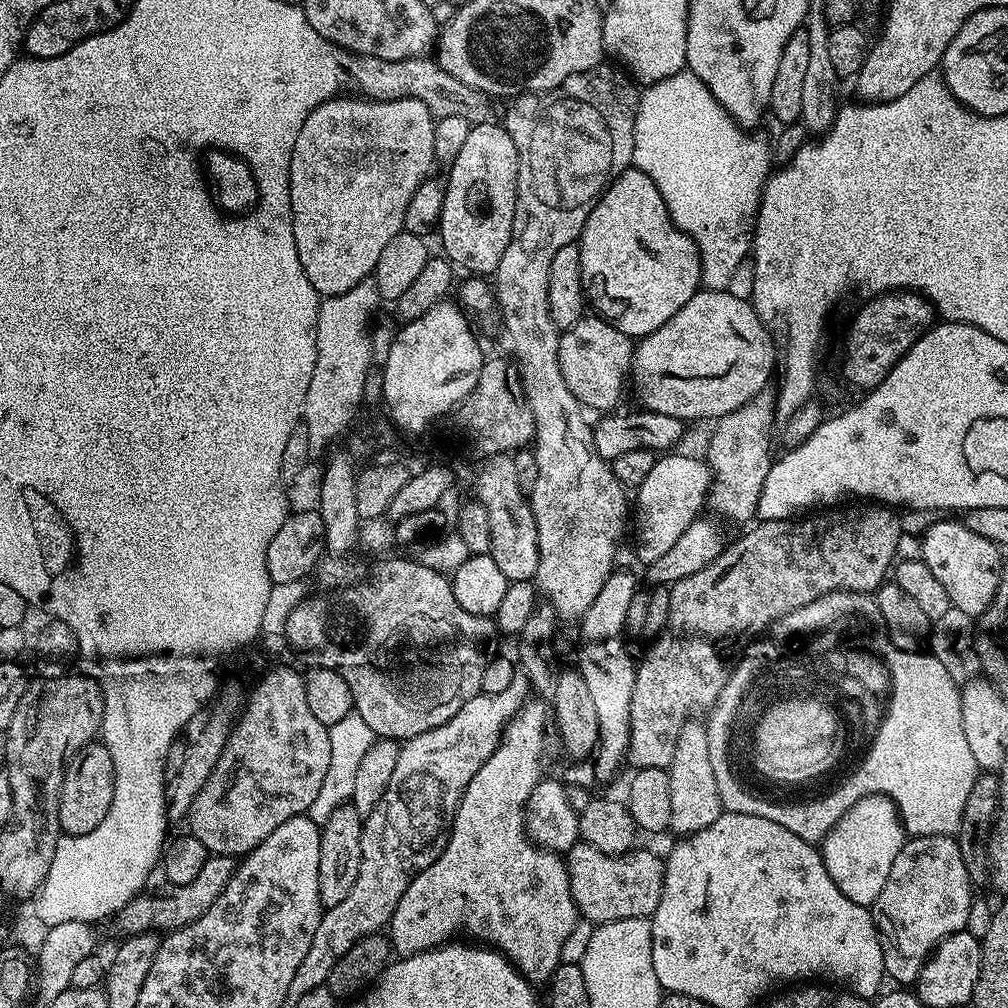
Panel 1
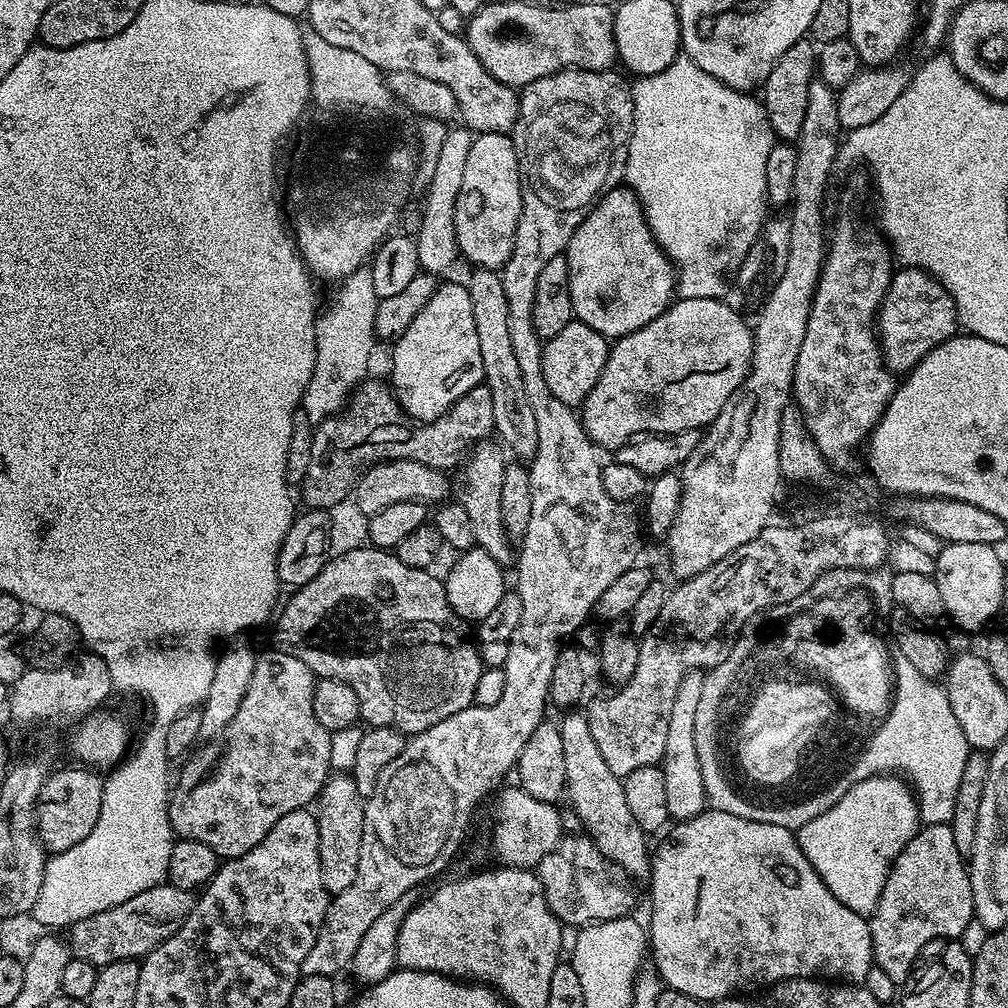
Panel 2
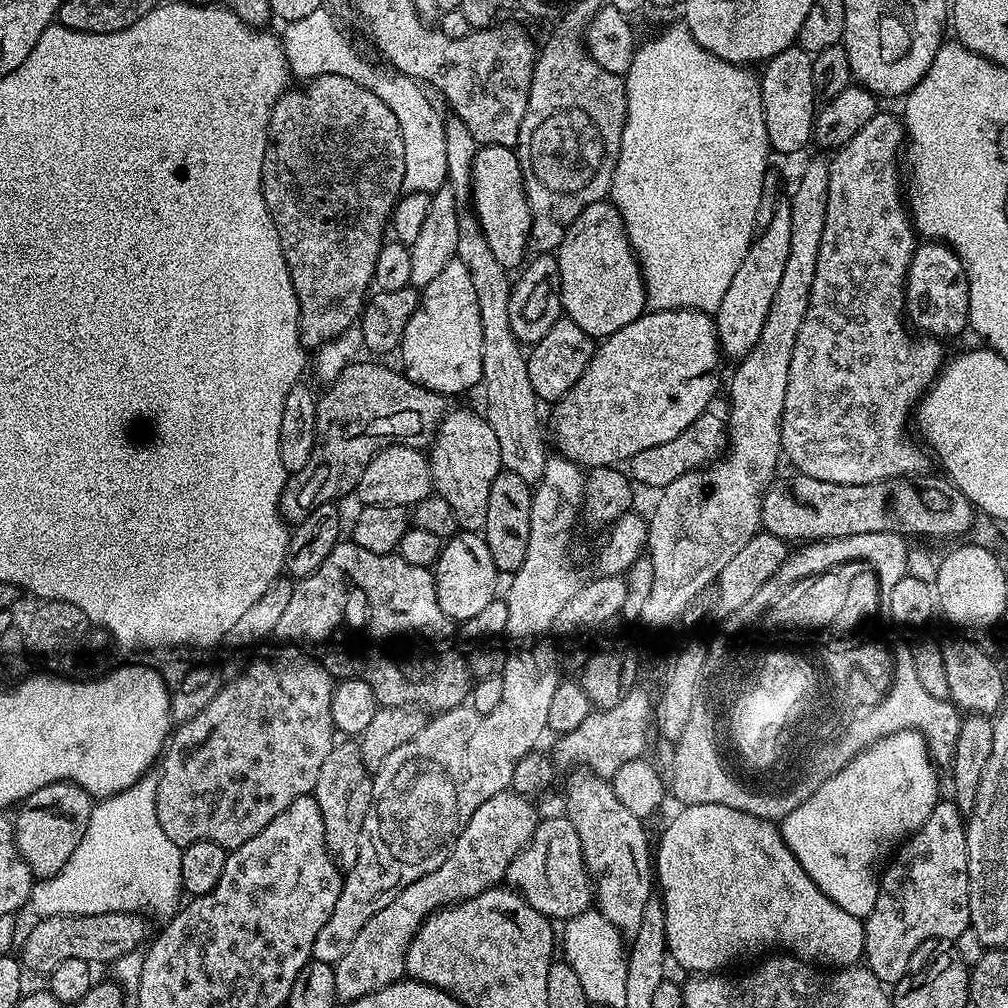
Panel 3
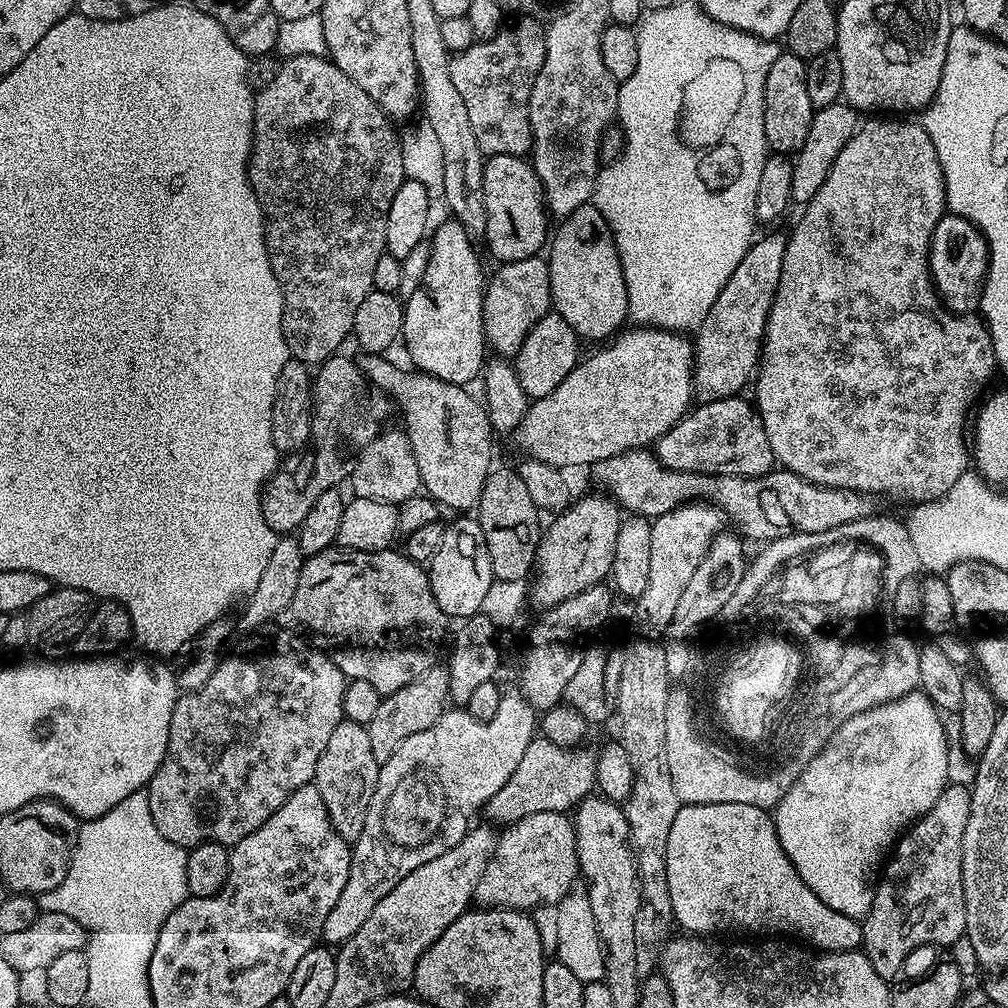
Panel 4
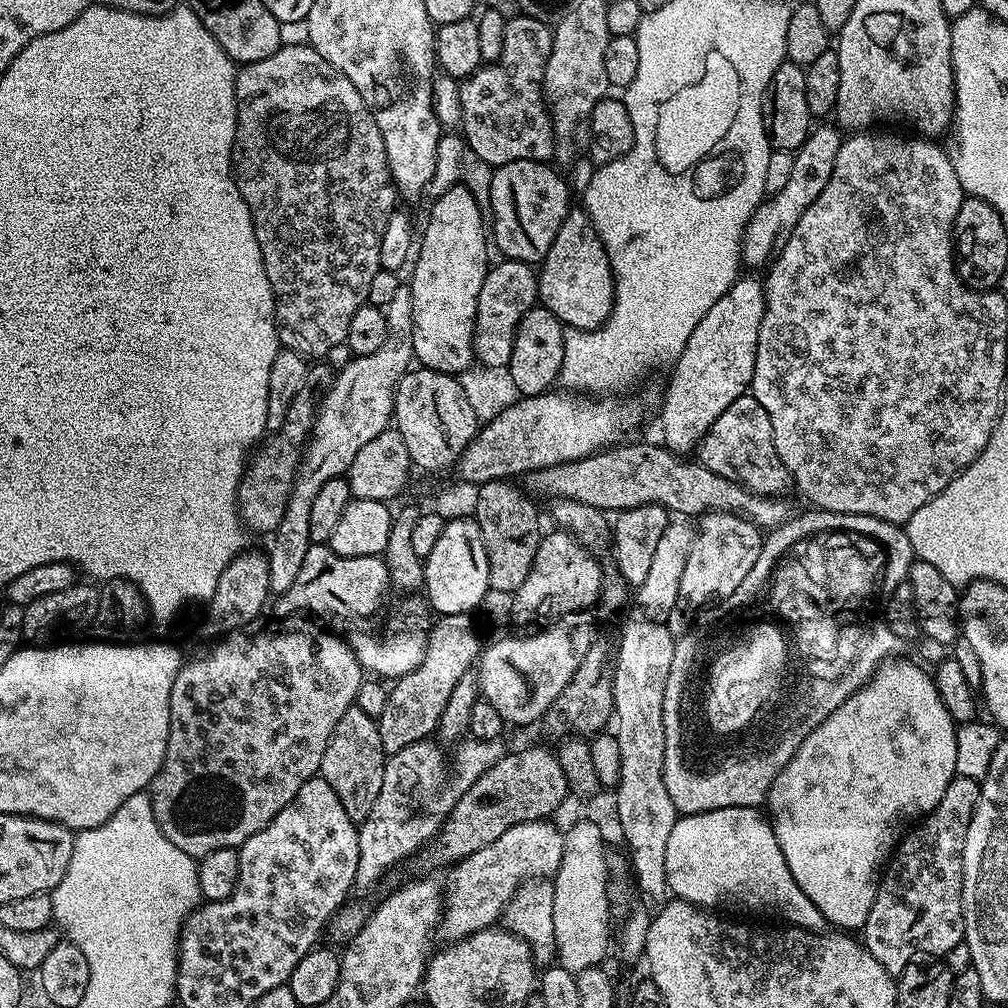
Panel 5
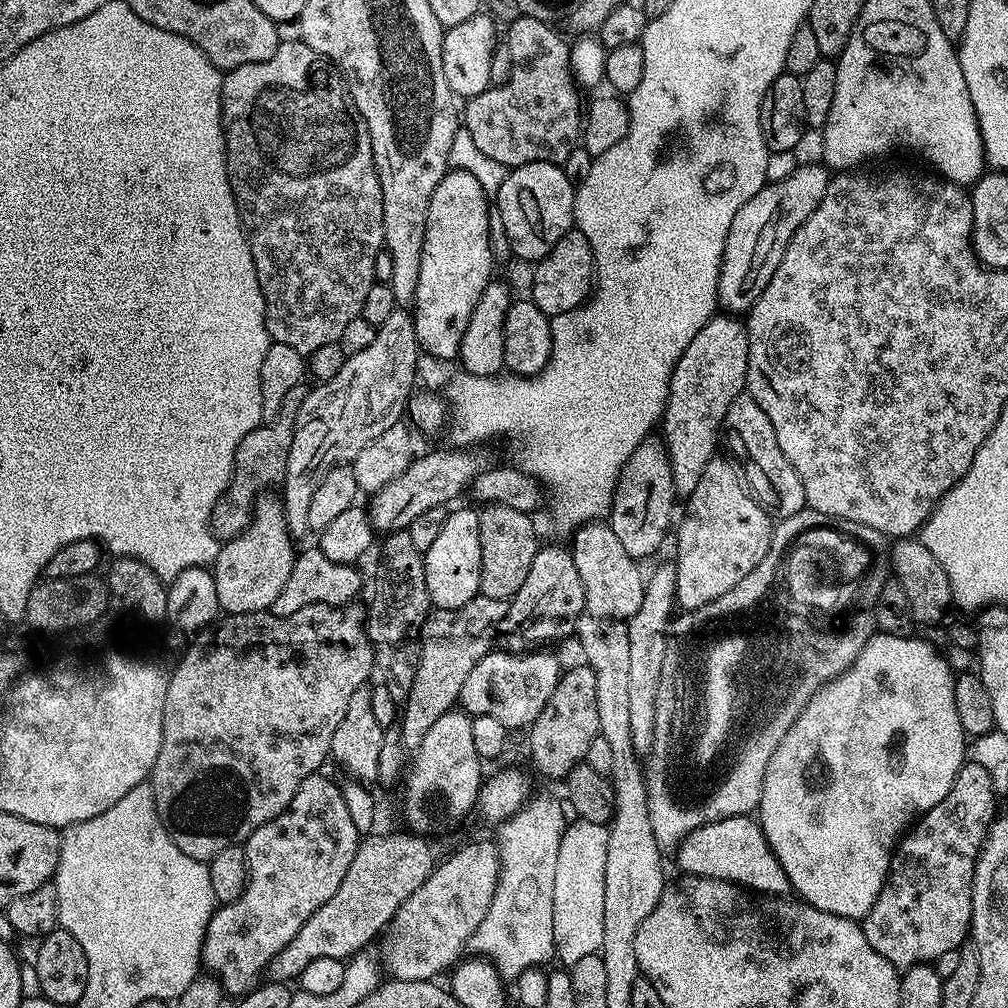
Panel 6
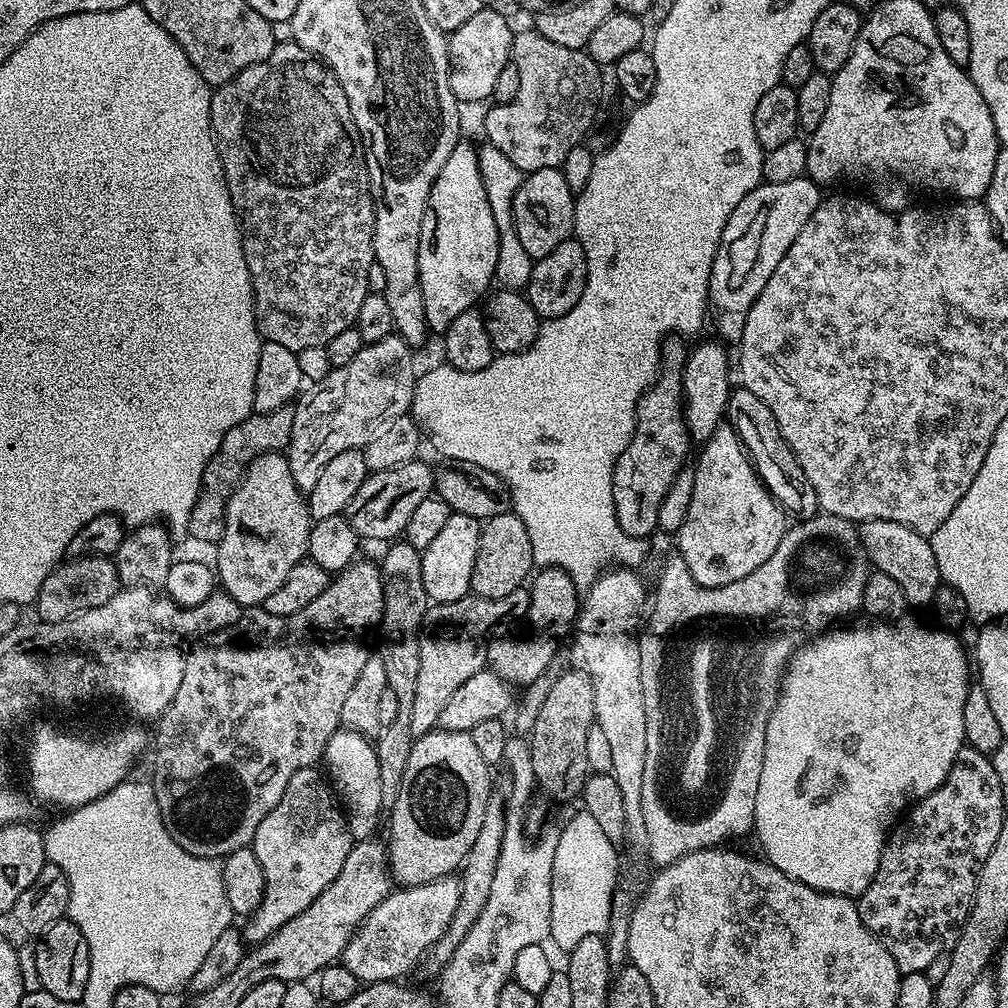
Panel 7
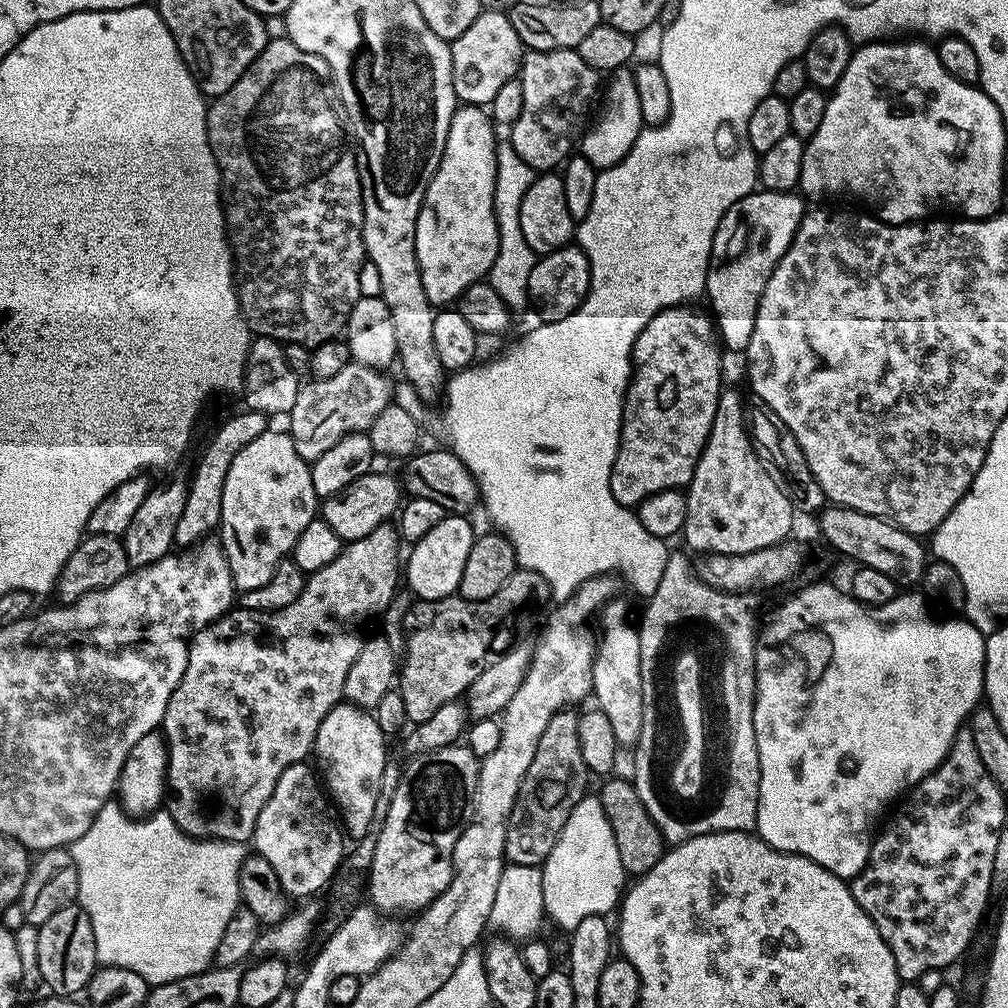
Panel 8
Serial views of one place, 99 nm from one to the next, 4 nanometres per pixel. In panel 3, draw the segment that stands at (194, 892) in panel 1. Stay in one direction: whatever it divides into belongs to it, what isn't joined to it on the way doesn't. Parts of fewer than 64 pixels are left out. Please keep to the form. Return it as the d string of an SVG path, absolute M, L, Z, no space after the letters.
M111 912L110 914L90 914L89 916L45 916L37 919L36 925L28 932L28 937L23 940L18 948L18 959L25 969L32 972L47 974L58 966L58 962L66 962L66 958L82 958L88 964L99 966L99 964L111 965L118 958L131 956L137 951L140 943L144 940L143 915L134 912Z

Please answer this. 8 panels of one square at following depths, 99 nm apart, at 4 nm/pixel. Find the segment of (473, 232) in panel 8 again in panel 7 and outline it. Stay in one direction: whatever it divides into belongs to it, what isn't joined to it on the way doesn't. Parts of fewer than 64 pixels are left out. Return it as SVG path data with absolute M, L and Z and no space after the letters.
M461 142L454 146L454 150L450 150L446 166L438 170L438 178L430 190L428 209L422 222L422 238L418 242L418 278L422 286L422 306L426 306L429 329L433 333L442 334L450 326L450 322L458 318L458 314L477 307L485 293L493 287L497 266L498 226L494 226L494 214L490 211L490 202L486 198L486 186L482 182L478 166L478 148L475 143L472 145Z

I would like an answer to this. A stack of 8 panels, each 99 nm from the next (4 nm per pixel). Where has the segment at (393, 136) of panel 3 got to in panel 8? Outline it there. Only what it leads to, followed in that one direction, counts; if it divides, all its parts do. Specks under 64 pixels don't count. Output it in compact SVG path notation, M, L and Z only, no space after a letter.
M286 38L269 39L267 46L258 54L258 58L226 94L215 97L208 104L208 141L210 150L218 162L220 171L220 199L224 201L224 225L228 227L228 244L232 248L232 262L236 274L236 293L240 299L240 309L248 327L257 337L269 338L283 342L304 344L313 349L317 344L337 339L347 329L350 310L354 302L361 298L359 275L366 261L364 254L364 207L362 206L362 186L360 185L360 167L356 161L357 151L350 135L350 129L344 119L344 107L336 86L332 83L330 66L318 54L298 50L294 42Z

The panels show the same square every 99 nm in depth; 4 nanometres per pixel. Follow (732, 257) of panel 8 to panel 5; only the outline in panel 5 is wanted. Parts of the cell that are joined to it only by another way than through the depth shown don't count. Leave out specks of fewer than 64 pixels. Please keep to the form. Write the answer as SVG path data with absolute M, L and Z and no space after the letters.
M816 126L811 129L808 141L794 155L793 169L786 186L783 186L782 190L771 193L756 208L756 213L752 215L744 231L744 241L740 243L740 258L745 269L756 270L752 268L760 267L763 269L765 266L771 265L782 250L782 246L786 246L790 234L794 234L794 226L798 226L798 218L802 218L802 214L806 214L806 210L810 210L814 198L818 198L818 194L822 194L826 182L830 182L830 174L834 174L834 158L838 158L838 150L842 143L841 129L836 126L831 127L819 128Z

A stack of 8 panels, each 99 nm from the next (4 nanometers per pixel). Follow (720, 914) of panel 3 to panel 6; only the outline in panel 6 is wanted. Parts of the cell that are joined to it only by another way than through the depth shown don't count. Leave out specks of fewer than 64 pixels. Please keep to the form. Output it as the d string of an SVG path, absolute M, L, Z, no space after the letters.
M751 815L722 818L695 828L680 841L674 855L680 863L679 871L690 876L730 880L745 890L769 896L783 897L790 888L786 870L782 870L759 823Z

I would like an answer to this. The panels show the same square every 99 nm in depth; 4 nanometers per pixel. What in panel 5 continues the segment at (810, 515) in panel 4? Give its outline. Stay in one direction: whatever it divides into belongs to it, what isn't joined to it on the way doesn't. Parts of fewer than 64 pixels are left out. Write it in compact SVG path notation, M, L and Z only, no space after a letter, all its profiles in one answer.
M621 442L613 447L605 448L602 452L595 452L581 460L572 460L568 464L546 466L542 470L526 472L522 477L522 487L529 496L541 498L555 498L558 500L574 500L586 502L586 506L599 508L605 514L619 514L628 508L641 508L647 504L661 504L669 513L680 518L699 518L705 512L733 512L736 516L744 516L751 524L761 530L771 530L782 526L794 515L792 504L784 496L756 496L748 489L737 484L735 480L726 478L722 474L714 474L714 470L706 470L699 462L687 464L687 459L681 458L667 448L656 444L628 444Z

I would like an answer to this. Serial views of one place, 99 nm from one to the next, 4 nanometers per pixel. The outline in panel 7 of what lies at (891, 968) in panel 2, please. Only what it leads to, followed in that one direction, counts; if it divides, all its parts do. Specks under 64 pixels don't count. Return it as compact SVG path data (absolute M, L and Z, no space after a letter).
M965 746L958 750L958 758L954 758L954 762L950 766L950 774L944 779L942 786L938 786L938 790L926 794L926 798L917 800L915 804L911 805L903 819L889 831L888 839L884 841L882 858L878 862L878 870L874 874L870 886L866 886L864 893L856 900L856 909L866 927L882 941L886 950L890 950L901 974L905 972L925 973L930 962L933 962L938 954L951 952L960 933L960 927L968 921L968 915L974 902L974 890L976 889L978 874L982 870L986 858L990 858L990 850L994 850L994 842L998 842L998 834L1002 830L1002 822L1006 818L1004 796L1006 796L1006 789L999 781L998 773L992 765L991 755L987 752L979 752L977 748Z

